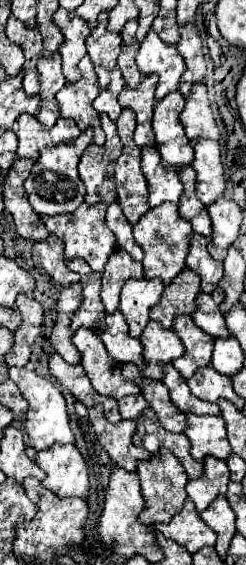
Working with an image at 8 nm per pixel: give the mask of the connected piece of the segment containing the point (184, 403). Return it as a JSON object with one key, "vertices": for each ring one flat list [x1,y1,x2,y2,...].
{"vertices":[[167,363,163,367,165,371,165,377,163,377,163,383,167,385,169,393,171,393,171,401,185,413,195,413,195,415,219,415,221,409,217,403,205,403,197,397,193,397,193,393,189,391,187,387,187,381,177,373,177,369]]}

